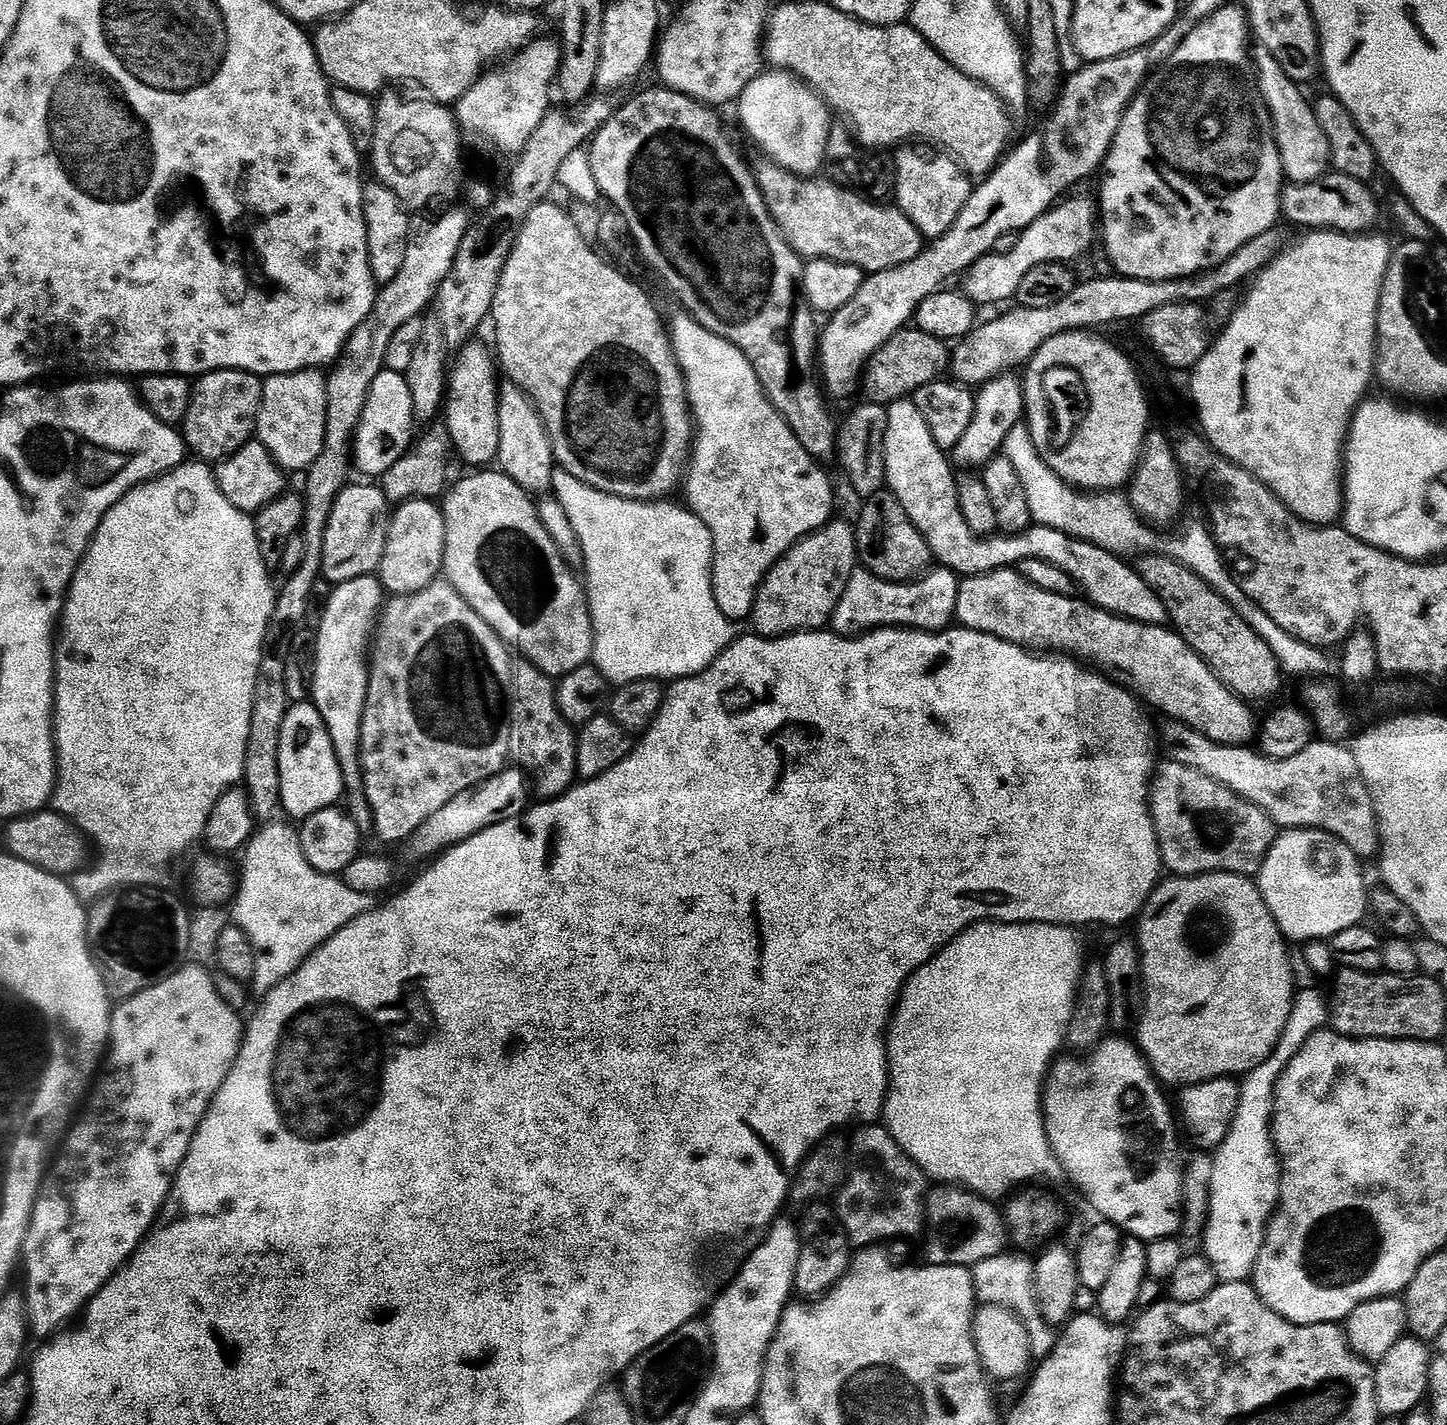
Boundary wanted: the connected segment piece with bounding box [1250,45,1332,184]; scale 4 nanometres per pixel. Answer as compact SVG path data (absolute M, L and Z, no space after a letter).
M1255 45L1250 56L1253 61L1256 90L1262 97L1263 107L1270 117L1285 177L1293 184L1305 184L1327 176L1332 163L1330 146L1326 142L1326 134L1322 134L1322 126L1318 126L1315 107L1300 93L1303 92L1301 85L1286 78L1282 66L1278 66L1274 56L1265 47Z

